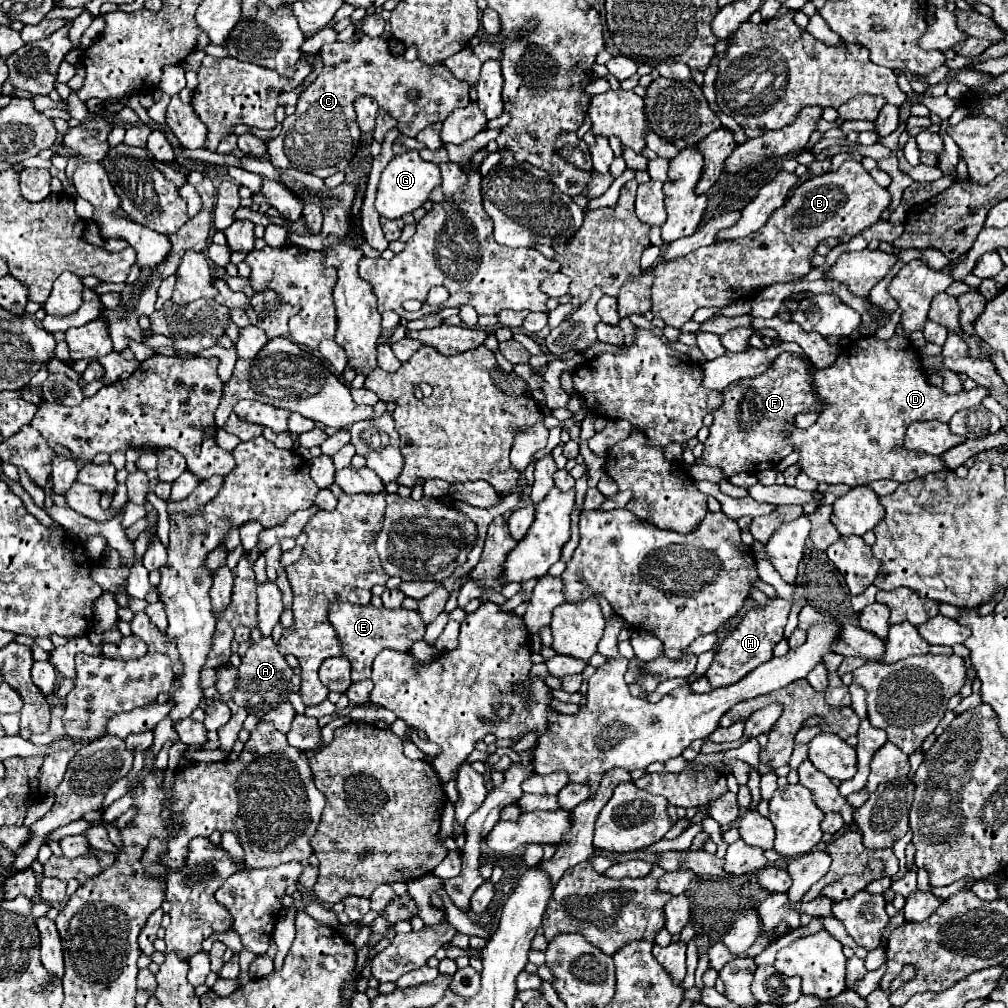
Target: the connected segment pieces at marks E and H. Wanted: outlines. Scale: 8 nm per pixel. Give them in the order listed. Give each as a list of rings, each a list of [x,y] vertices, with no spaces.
[[[334,602],[328,608],[328,620],[336,630],[336,636],[342,644],[342,654],[352,664],[352,682],[360,682],[370,678],[372,662],[374,658],[384,650],[396,650],[396,652],[410,652],[412,644],[416,640],[422,640],[426,632],[426,624],[422,624],[422,618],[416,610],[388,610],[388,608],[374,608],[374,606],[356,606],[350,602]]]
[[[778,596],[770,598],[770,602],[764,606],[750,608],[746,616],[740,620],[740,624],[730,632],[730,636],[722,640],[722,644],[718,646],[714,654],[714,662],[704,674],[704,678],[708,678],[708,682],[712,684],[712,688],[730,686],[742,680],[756,666],[768,662],[772,658],[772,648],[784,638],[784,626],[788,620],[788,612],[790,612],[790,602]]]

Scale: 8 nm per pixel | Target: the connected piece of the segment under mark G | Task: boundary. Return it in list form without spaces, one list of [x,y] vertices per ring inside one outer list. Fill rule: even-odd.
[[[408,150],[400,156],[394,156],[380,176],[380,184],[376,192],[376,210],[380,216],[386,218],[402,218],[406,212],[414,212],[416,208],[420,208],[428,200],[428,194],[440,182],[442,182],[440,168],[432,162],[422,160],[416,150]]]

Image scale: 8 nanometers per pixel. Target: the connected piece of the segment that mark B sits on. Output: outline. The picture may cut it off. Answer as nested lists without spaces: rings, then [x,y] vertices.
[[[846,160],[838,170],[798,186],[788,204],[778,208],[758,232],[752,232],[742,240],[714,242],[670,264],[658,262],[654,266],[656,278],[650,294],[650,312],[662,318],[668,326],[682,328],[684,322],[692,320],[692,314],[698,308],[722,308],[750,296],[762,286],[800,280],[810,272],[810,258],[820,240],[828,236],[862,234],[880,220],[890,202],[890,192],[878,186],[860,162]]]

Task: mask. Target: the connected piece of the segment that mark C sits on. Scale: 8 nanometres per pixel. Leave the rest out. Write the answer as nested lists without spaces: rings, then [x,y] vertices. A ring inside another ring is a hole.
[[[362,36],[360,42],[326,44],[326,48],[322,48],[322,62],[324,68],[320,76],[300,94],[296,112],[282,122],[278,138],[268,142],[270,162],[276,168],[294,168],[318,178],[344,170],[358,150],[360,128],[352,106],[358,96],[374,98],[380,108],[398,120],[398,128],[406,136],[416,136],[422,128],[444,122],[450,112],[470,102],[468,84],[456,80],[444,64],[426,66],[420,60],[406,62],[404,56],[390,54],[388,42],[382,38]],[[412,88],[420,92],[416,102],[408,98],[408,90]]]

